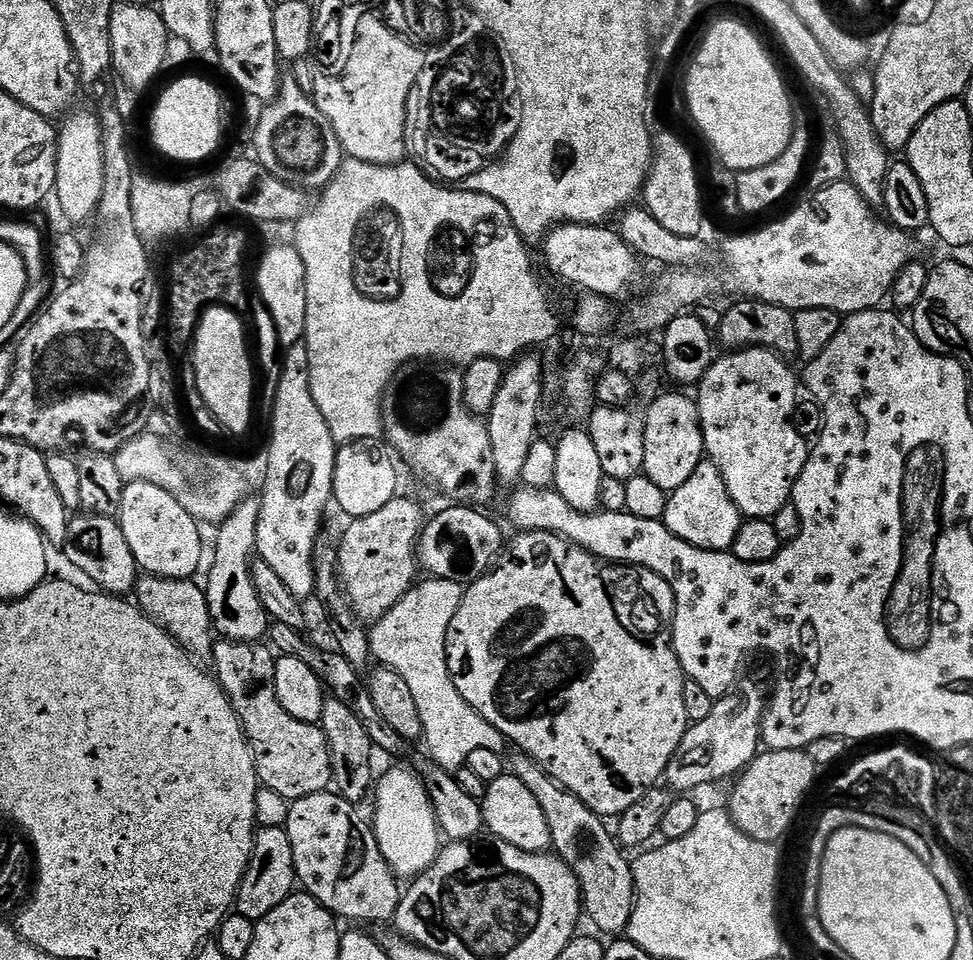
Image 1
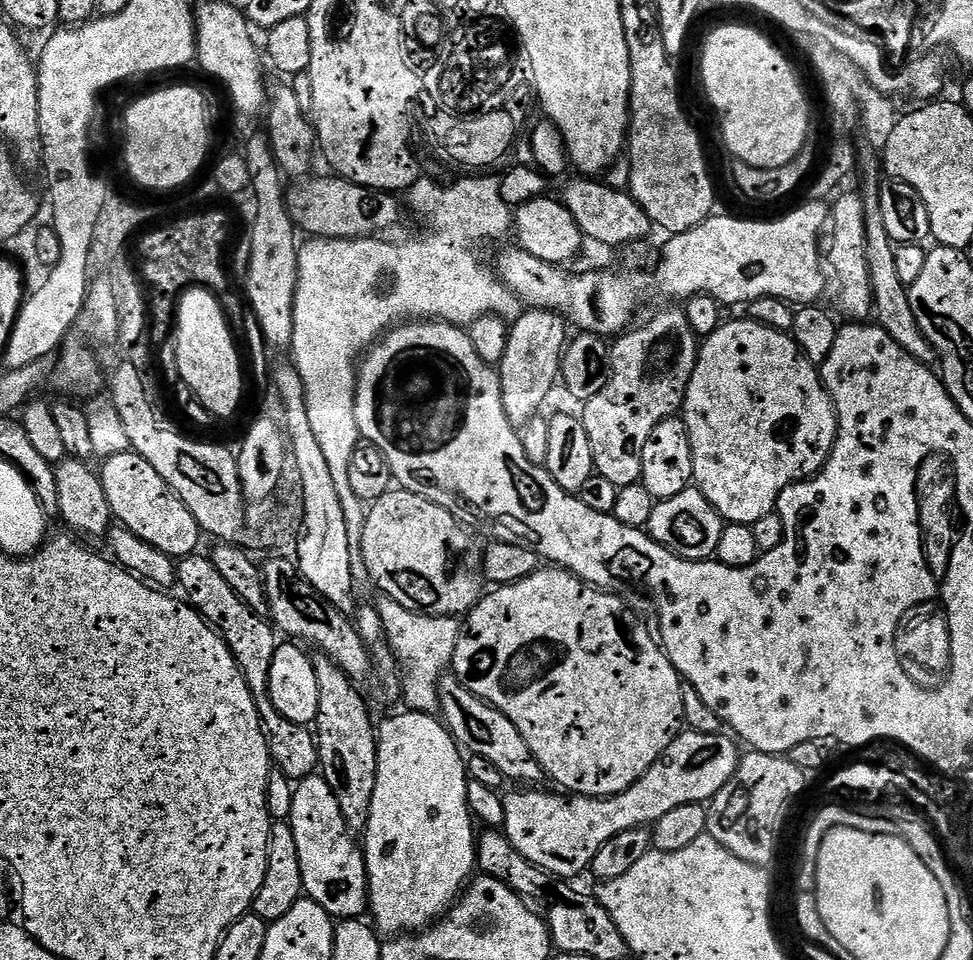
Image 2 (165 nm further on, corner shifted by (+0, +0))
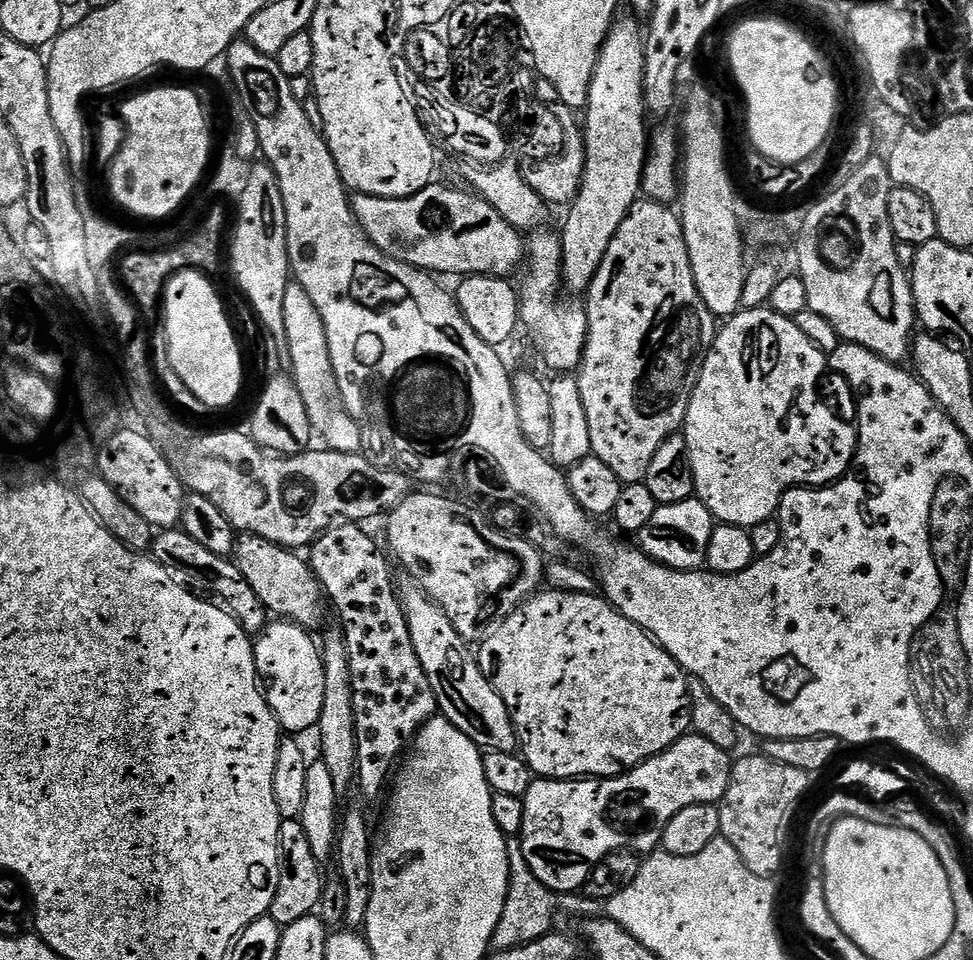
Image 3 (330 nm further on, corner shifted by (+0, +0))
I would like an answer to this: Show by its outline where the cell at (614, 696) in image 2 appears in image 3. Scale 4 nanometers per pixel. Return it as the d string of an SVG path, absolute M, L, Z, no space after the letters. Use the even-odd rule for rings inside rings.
M537 592L482 641L478 659L482 674L508 707L525 763L540 778L622 776L643 760L666 751L692 726L688 676L680 663L630 618L596 594Z

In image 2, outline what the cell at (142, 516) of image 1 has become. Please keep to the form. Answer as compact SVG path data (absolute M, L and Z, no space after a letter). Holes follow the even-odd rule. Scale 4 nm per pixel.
M126 451L105 459L99 469L100 481L112 507L112 515L123 527L130 529L142 542L150 542L162 554L173 558L193 555L202 539L194 514L186 510L182 498L173 490L166 478L146 462L137 452Z

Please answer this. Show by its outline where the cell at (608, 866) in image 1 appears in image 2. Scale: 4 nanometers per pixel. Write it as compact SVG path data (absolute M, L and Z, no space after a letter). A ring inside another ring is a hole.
M446 674L441 678L438 694L442 720L461 749L492 762L505 781L521 780L524 783L521 785L536 786L540 779L545 779L546 773L534 758L530 746L526 746L526 738L522 738L518 726L514 726L506 714L466 690L454 674Z

